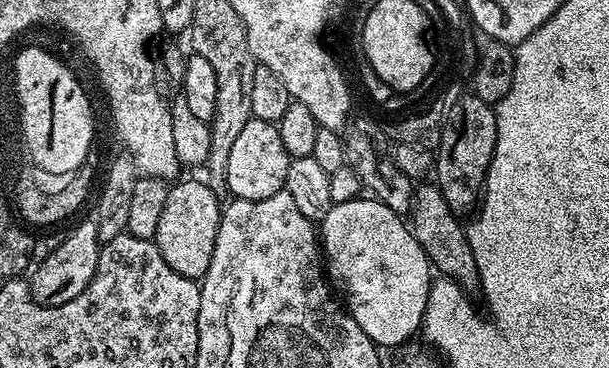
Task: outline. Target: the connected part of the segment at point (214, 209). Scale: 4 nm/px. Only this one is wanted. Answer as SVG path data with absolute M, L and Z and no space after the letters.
M205 180L181 181L174 183L179 185L169 186L153 243L160 255L164 255L164 263L168 263L176 275L201 279L212 263L212 251L216 247L216 235L220 231L224 205L218 202L221 201L219 194L213 193Z

